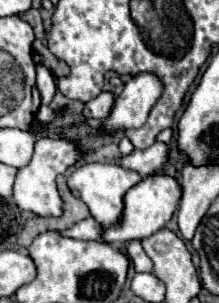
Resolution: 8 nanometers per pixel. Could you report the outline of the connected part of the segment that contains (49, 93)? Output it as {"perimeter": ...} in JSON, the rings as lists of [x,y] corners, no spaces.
{"perimeter":[[[43,64],[37,66],[37,88],[39,88],[43,104],[51,104],[51,100],[57,92],[57,84],[55,84],[55,78],[53,78],[51,70]]]}

